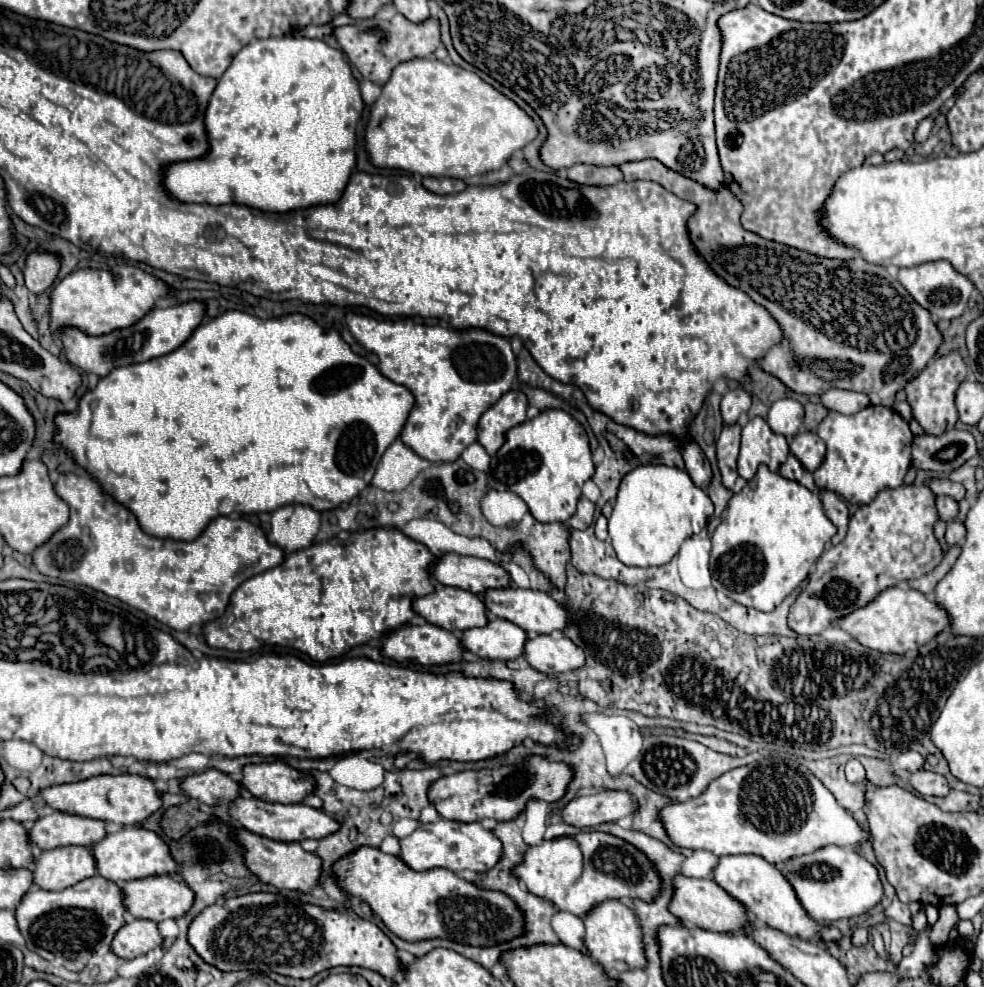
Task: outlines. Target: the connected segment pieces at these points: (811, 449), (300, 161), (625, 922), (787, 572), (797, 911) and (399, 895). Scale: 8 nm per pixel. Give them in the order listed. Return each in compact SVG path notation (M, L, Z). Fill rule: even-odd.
M802 430L790 442L790 452L804 464L806 470L816 470L826 454L826 446L816 432Z
M266 38L266 40L254 40L250 44L246 44L232 60L232 64L228 66L228 70L222 74L222 78L218 80L208 108L206 108L206 116L204 116L204 126L206 126L206 136L208 136L208 152L196 160L184 160L184 162L170 162L164 166L164 176L162 176L162 184L164 190L168 192L168 196L172 196L178 202L198 202L198 204L246 204L250 208L258 208L264 212L290 212L290 210L298 210L298 208L308 208L308 206L316 206L316 204L330 204L336 202L346 184L348 178L352 174L352 168L356 164L356 154L354 154L354 142L356 142L356 122L360 120L364 110L364 102L360 98L360 90L358 90L358 82L352 76L352 70L348 66L348 62L344 62L342 52L336 48L330 48L326 42L322 40L314 40L314 38Z
M604 900L604 902L596 904L592 910L588 910L582 920L586 926L584 948L594 962L598 962L606 970L610 970L610 968L614 968L614 970L644 968L646 960L644 960L642 932L640 932L634 912L626 904L622 904L620 900Z
M762 464L756 476L732 496L722 522L712 534L712 586L742 606L750 606L760 612L772 612L794 588L800 586L802 580L806 580L810 568L822 554L824 544L830 542L834 534L836 526L824 514L822 502L816 494L794 480L786 480L776 472L770 472L768 466Z
M722 856L714 868L714 882L724 888L732 898L736 898L746 910L748 916L754 918L760 924L772 926L784 934L798 936L804 940L838 940L840 932L836 928L824 928L816 920L812 920L802 904L796 898L794 888L788 884L788 880L782 876L782 872L768 864L760 856Z
M364 846L364 848L356 848L348 852L348 856L342 856L340 860L332 864L332 874L344 892L364 900L372 908L372 912L380 916L386 928L390 928L392 934L408 942L416 942L424 938L446 938L446 940L456 940L456 942L472 944L472 946L492 946L496 942L514 938L524 928L524 918L520 910L506 894L494 892L494 890L482 890L476 884L458 878L446 868L416 872L408 868L398 856L384 854L378 848Z

